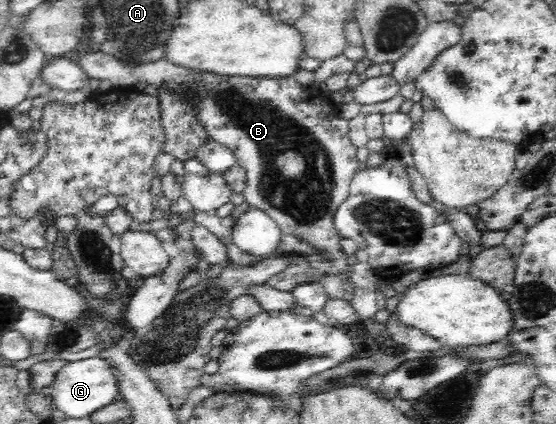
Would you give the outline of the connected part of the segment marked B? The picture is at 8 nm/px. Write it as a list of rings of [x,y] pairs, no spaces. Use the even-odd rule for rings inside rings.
[[[86,50],[85,54],[82,54],[78,58],[77,65],[81,68],[87,78],[96,78],[96,80],[108,79],[112,83],[114,88],[121,87],[132,87],[134,84],[138,86],[143,86],[147,84],[154,84],[157,88],[160,88],[164,83],[170,89],[186,89],[194,99],[196,99],[196,111],[200,115],[200,123],[206,127],[206,131],[210,135],[211,140],[222,144],[229,148],[229,150],[237,157],[238,165],[244,168],[247,173],[247,188],[243,193],[244,200],[248,202],[248,205],[254,209],[258,209],[266,215],[270,216],[276,222],[276,225],[281,229],[282,234],[291,234],[303,242],[307,242],[311,246],[314,246],[316,250],[316,255],[319,260],[327,260],[334,266],[341,274],[346,276],[354,291],[354,298],[352,298],[351,305],[356,312],[359,320],[374,320],[376,318],[376,312],[380,310],[376,305],[376,283],[379,278],[376,276],[374,268],[369,263],[369,261],[359,261],[355,264],[348,264],[346,261],[346,255],[342,252],[342,247],[339,244],[340,238],[338,236],[338,231],[334,228],[334,214],[336,210],[340,207],[340,204],[346,200],[349,196],[349,190],[351,186],[351,181],[354,176],[360,171],[360,164],[357,158],[357,147],[354,146],[350,137],[348,136],[348,120],[341,119],[338,117],[340,114],[340,105],[338,105],[332,97],[329,96],[327,92],[320,91],[314,85],[310,85],[308,88],[300,86],[293,76],[288,76],[288,78],[278,78],[278,80],[271,80],[271,78],[248,78],[244,76],[221,76],[220,74],[201,72],[194,69],[189,69],[184,66],[178,66],[166,59],[158,60],[158,62],[148,62],[148,64],[142,64],[142,66],[128,66],[123,64],[121,60],[117,60],[112,56],[104,54],[102,51]]]

